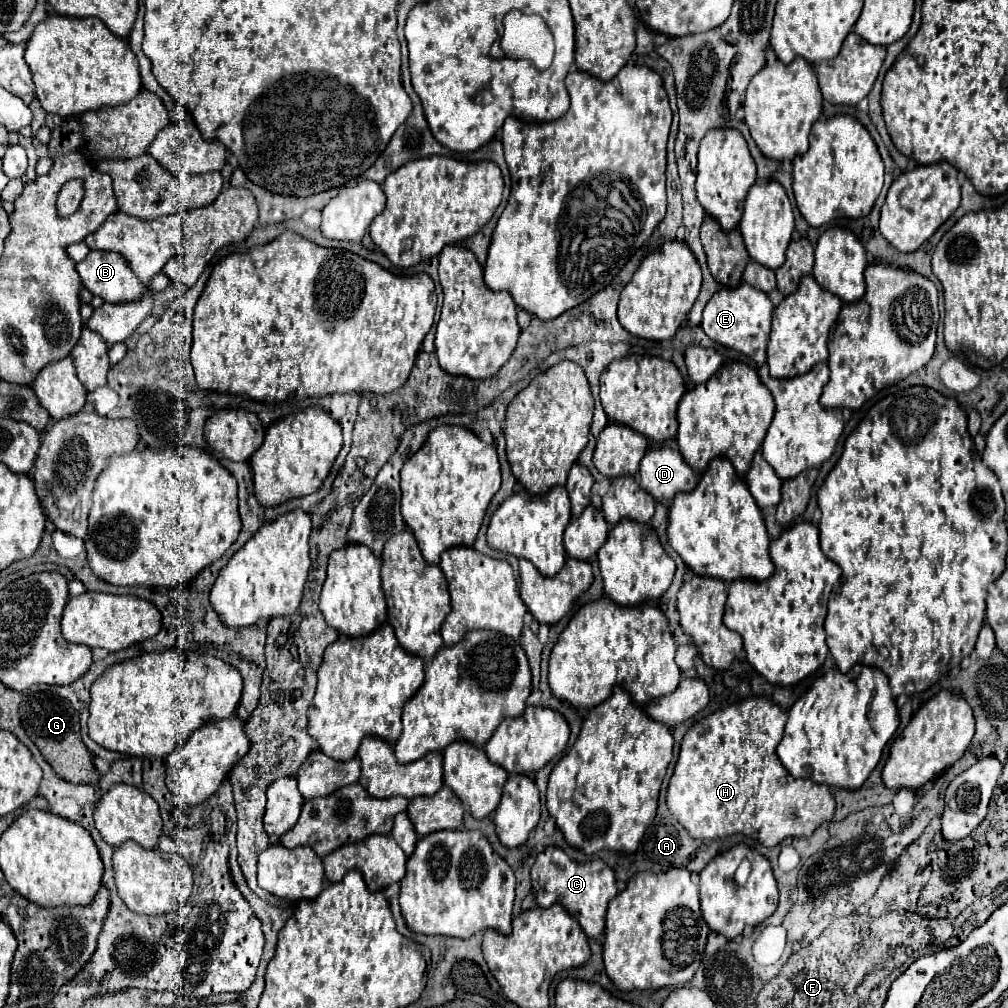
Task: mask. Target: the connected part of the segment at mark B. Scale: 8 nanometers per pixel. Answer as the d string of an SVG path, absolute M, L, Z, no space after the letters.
M89 252L87 258L77 264L77 274L93 296L101 296L111 304L133 302L145 294L145 284L137 280L125 258L117 252Z

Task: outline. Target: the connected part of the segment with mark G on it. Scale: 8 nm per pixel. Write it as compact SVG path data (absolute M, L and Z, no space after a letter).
M33 692L21 704L21 722L33 738L35 746L43 754L43 758L53 766L59 778L79 784L95 786L99 782L99 772L93 764L93 754L81 740L81 726L79 726L79 712L71 706L69 700L53 694L53 692Z

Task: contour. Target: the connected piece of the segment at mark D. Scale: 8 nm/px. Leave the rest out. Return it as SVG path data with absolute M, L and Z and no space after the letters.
M677 448L649 450L639 468L639 486L655 500L669 504L677 492L689 492L699 476L689 468Z

